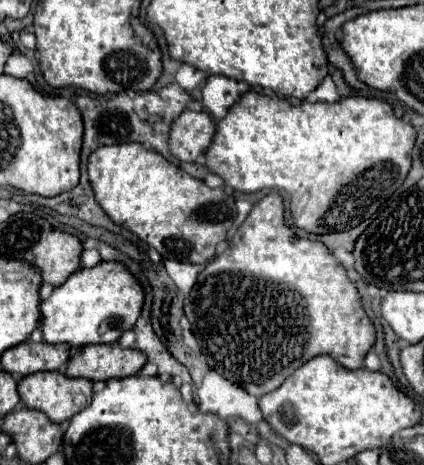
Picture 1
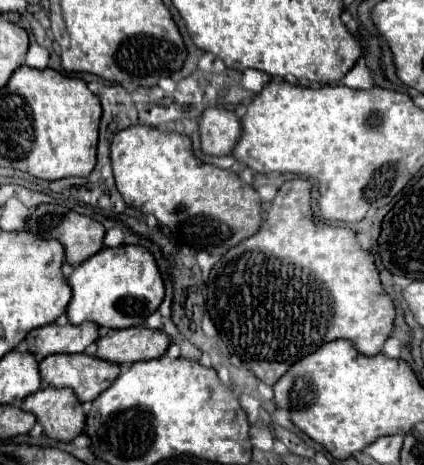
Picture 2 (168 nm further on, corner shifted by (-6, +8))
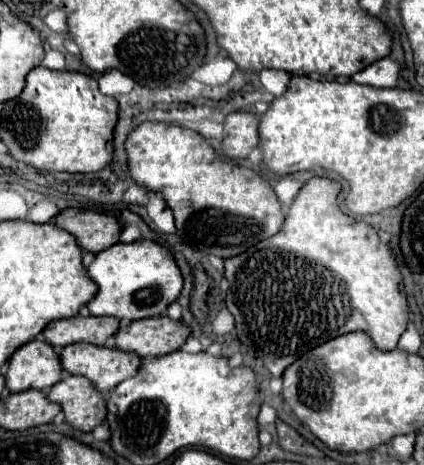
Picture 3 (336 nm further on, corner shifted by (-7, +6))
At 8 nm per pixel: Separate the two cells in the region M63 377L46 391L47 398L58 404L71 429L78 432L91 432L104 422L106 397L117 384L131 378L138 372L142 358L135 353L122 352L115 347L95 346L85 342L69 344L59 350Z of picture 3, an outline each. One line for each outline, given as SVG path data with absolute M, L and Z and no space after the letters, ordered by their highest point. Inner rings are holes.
M76 342L64 346L59 350L59 358L63 374L82 376L89 379L94 389L106 396L117 384L135 375L142 361L142 358L135 353L122 352L122 350L117 350L115 347L107 348L85 342Z
M63 374L62 379L46 391L47 398L58 404L71 429L91 432L104 422L106 395L94 389L91 381L82 376Z

